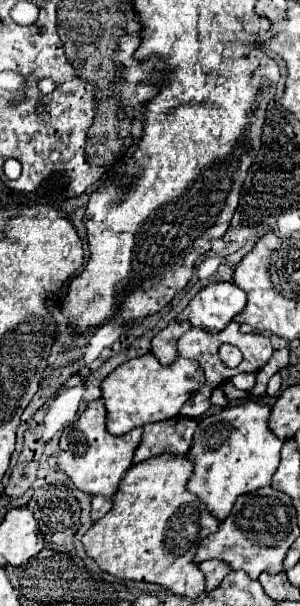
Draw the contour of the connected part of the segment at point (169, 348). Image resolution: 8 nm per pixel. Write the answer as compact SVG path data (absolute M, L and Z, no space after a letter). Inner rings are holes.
M171 321L163 331L159 331L153 341L151 341L151 351L153 355L163 363L163 365L171 365L177 359L177 341L181 335L185 335L191 329L189 321L177 323Z

